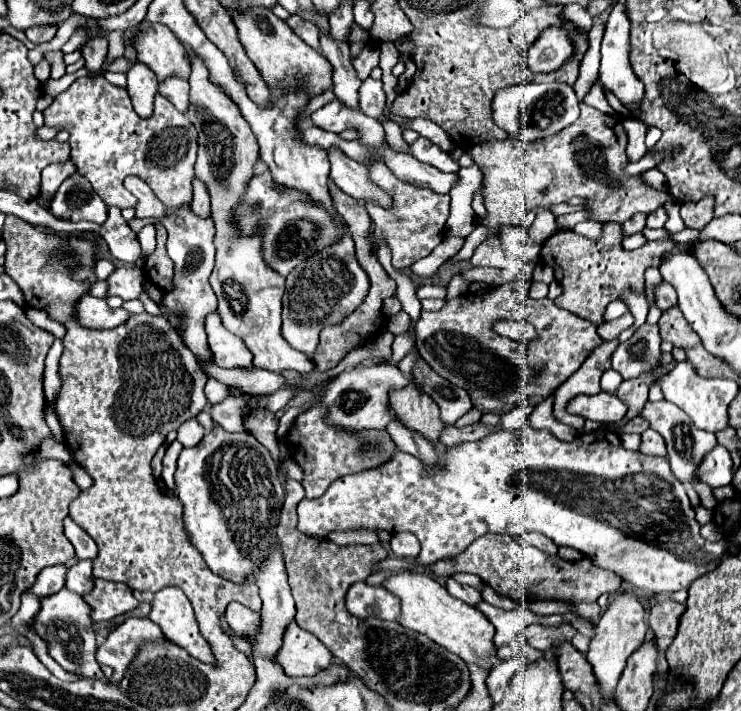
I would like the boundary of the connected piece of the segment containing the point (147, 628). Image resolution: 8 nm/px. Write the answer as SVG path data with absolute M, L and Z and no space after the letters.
M127 618L119 628L115 628L97 648L97 662L113 668L109 682L117 684L123 678L143 642L159 640L161 636L161 628L149 618Z

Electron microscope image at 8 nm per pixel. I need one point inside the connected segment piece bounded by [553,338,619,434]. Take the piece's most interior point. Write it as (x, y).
(586, 380)

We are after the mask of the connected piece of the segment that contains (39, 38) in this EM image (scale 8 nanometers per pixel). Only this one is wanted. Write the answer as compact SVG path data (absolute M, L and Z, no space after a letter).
M55 24L55 28L29 28L29 30L25 30L25 36L27 36L31 42L41 44L41 42L51 40L51 38L55 36L57 28L59 28L59 24Z

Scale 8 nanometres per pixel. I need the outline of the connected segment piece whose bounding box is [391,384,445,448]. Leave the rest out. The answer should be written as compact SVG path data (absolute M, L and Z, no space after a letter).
M415 384L391 392L391 410L407 428L431 440L433 446L443 448L439 444L439 432L443 432L445 424L439 418L439 408Z

